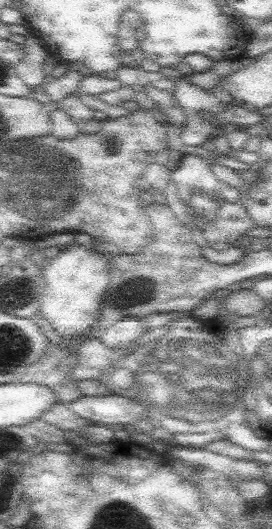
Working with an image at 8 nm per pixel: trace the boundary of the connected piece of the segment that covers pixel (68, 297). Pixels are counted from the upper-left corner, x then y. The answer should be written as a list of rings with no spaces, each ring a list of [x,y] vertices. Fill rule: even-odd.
[[[82,245],[67,247],[56,257],[45,261],[45,290],[42,297],[42,313],[64,337],[82,337],[102,315],[104,293],[111,282],[112,263],[108,254],[90,251]]]

